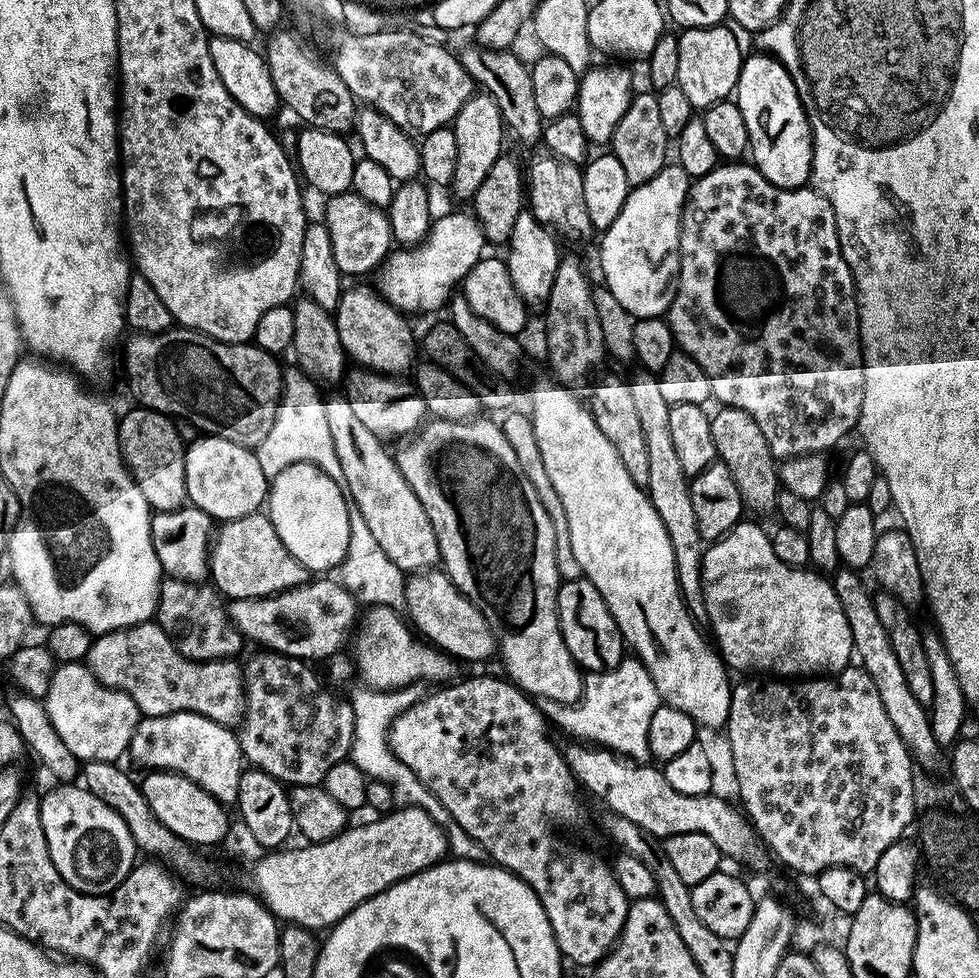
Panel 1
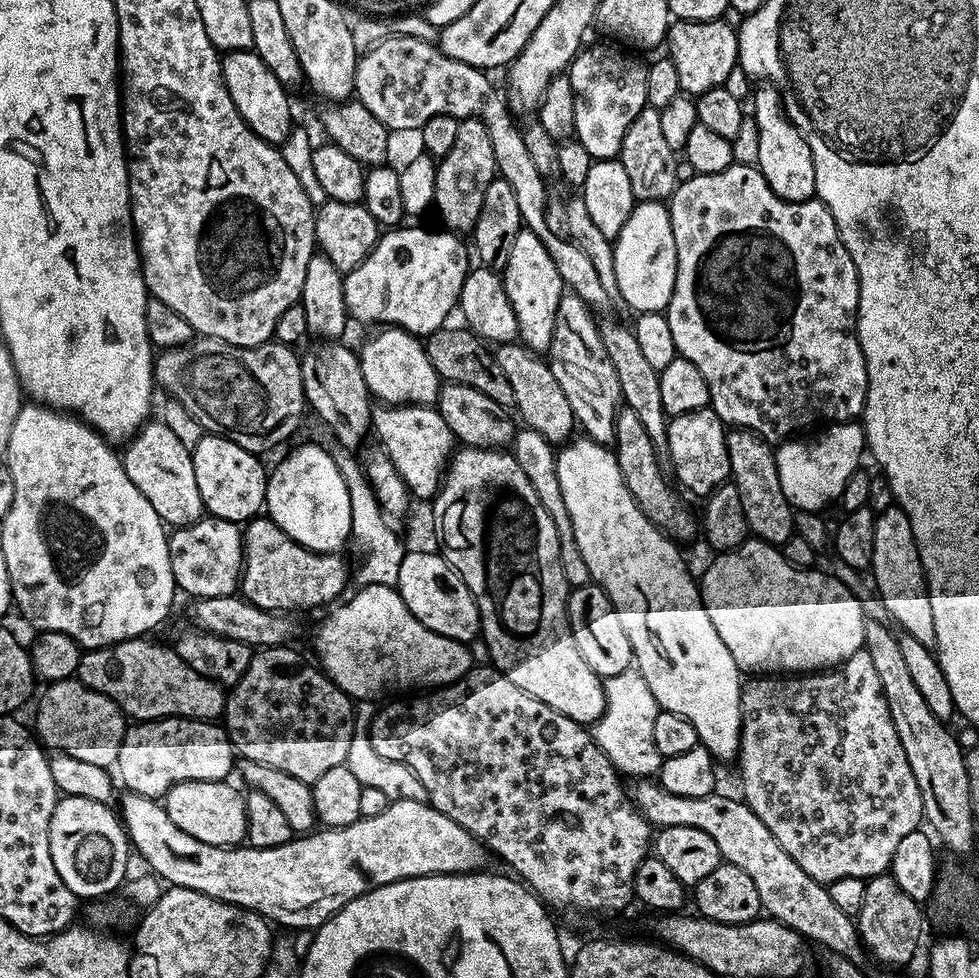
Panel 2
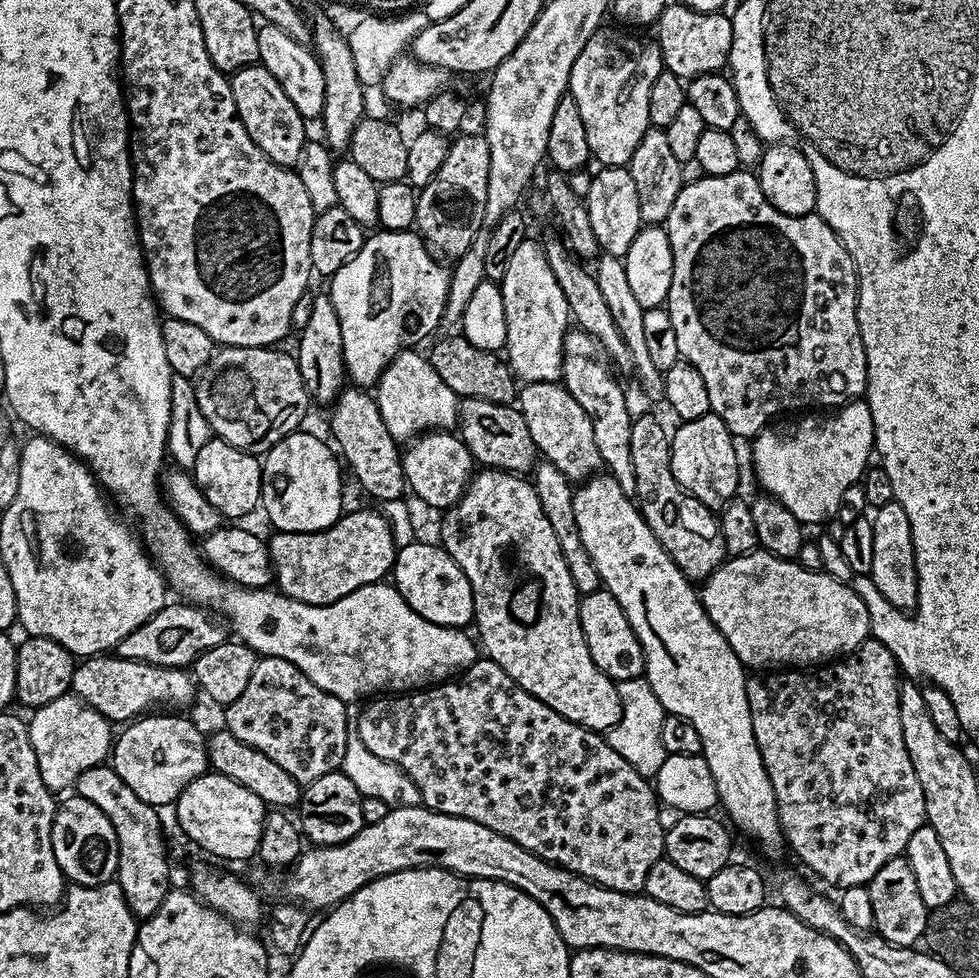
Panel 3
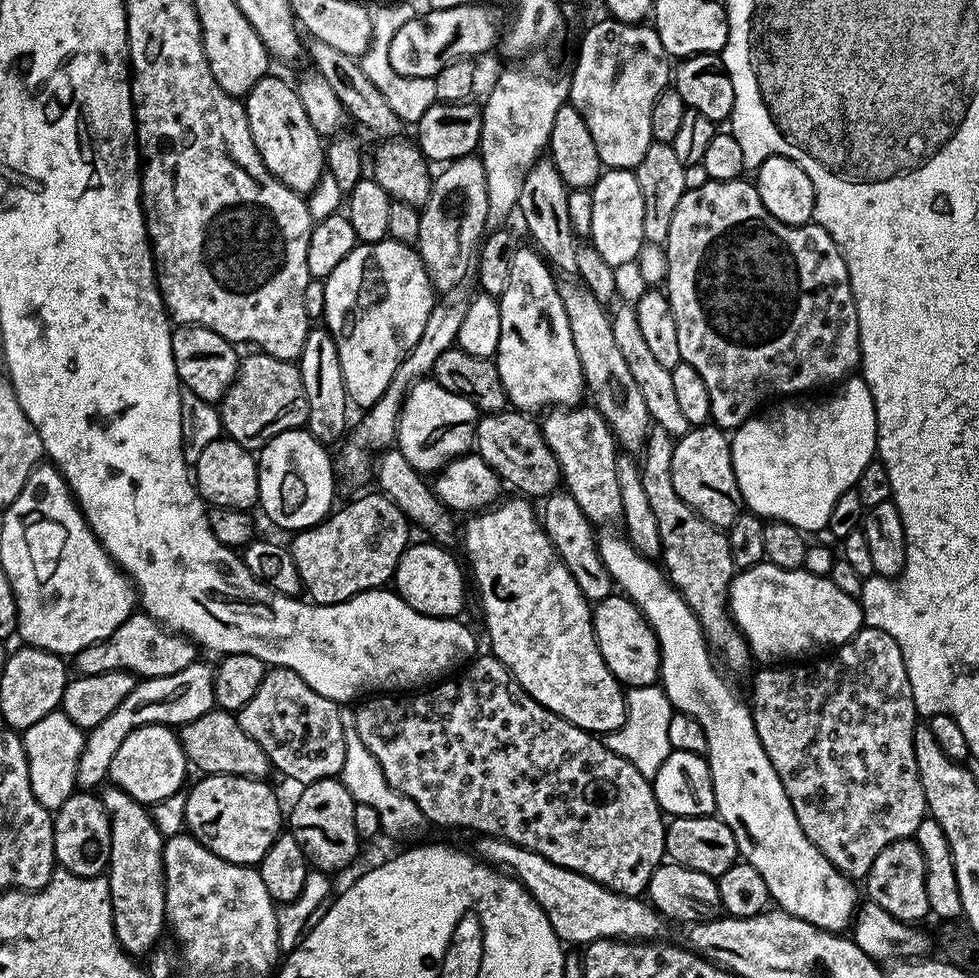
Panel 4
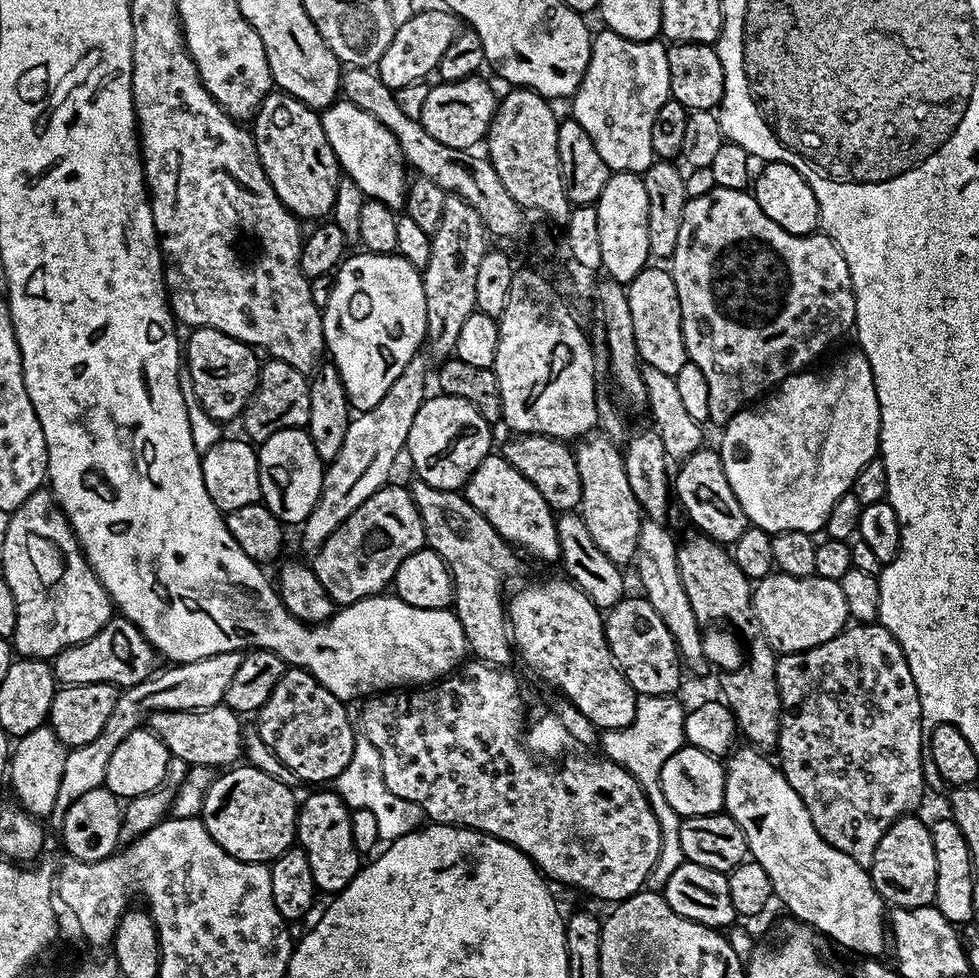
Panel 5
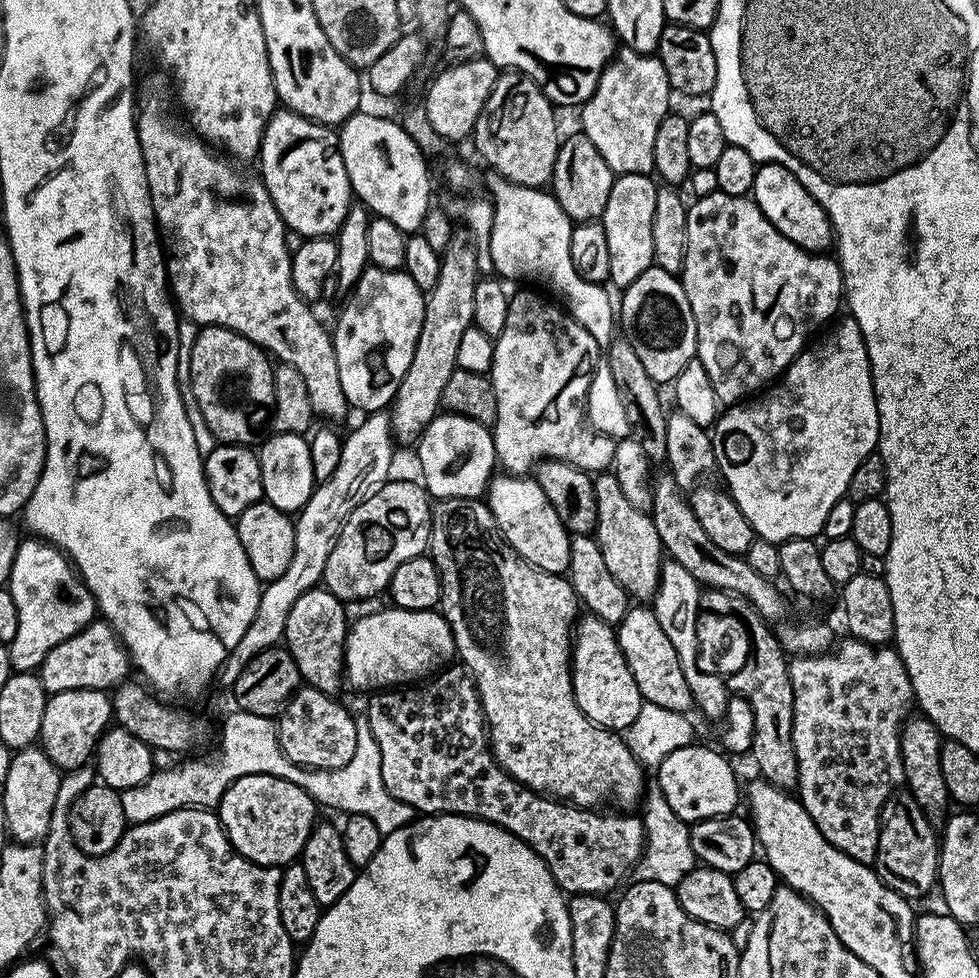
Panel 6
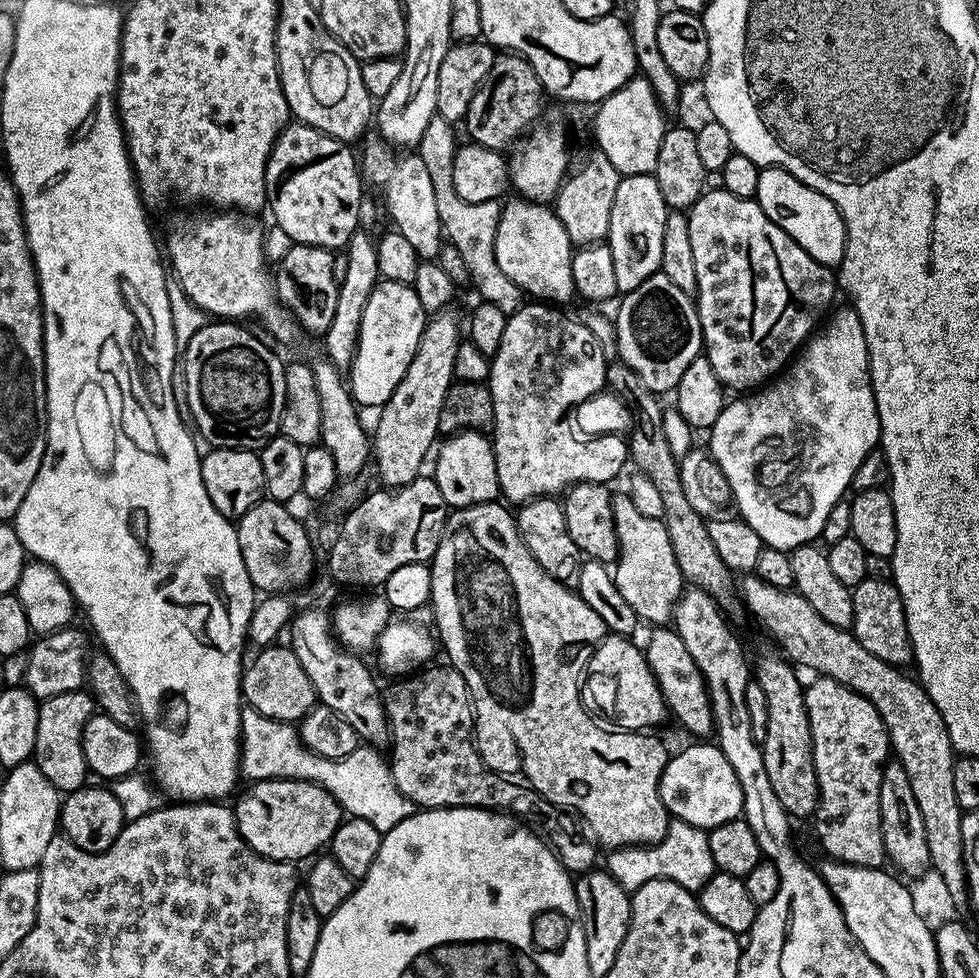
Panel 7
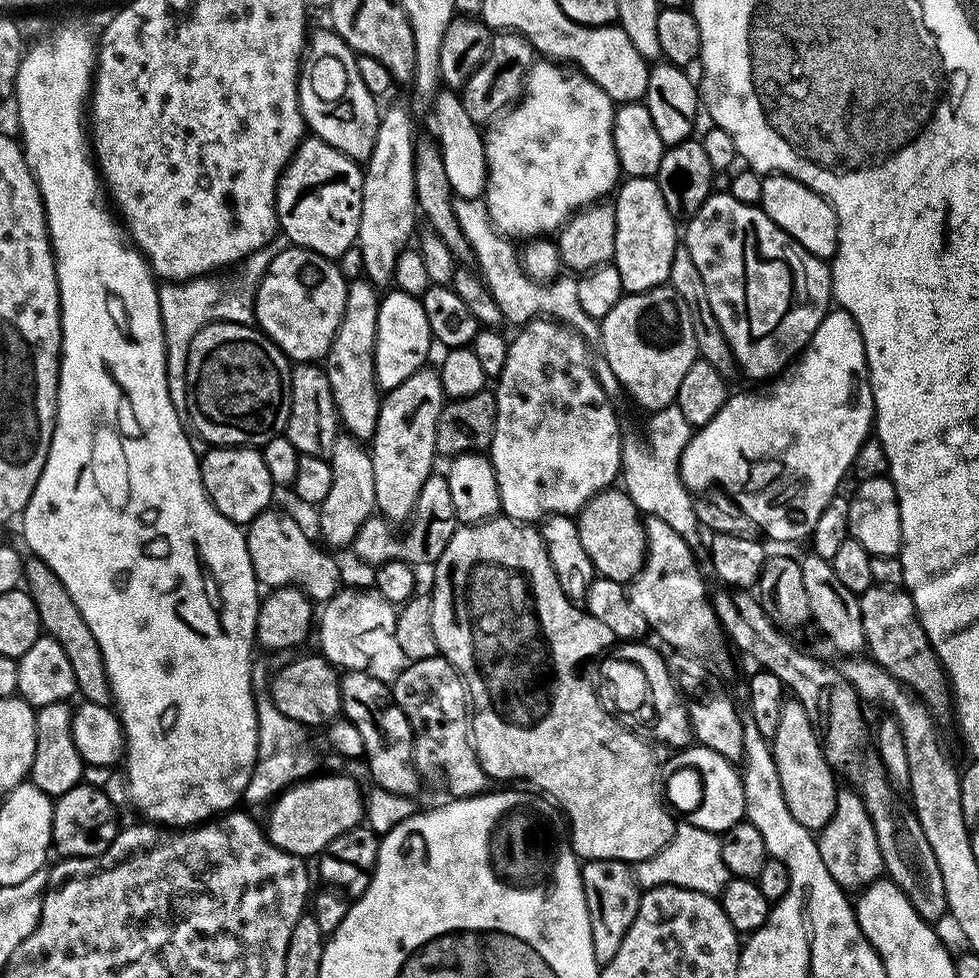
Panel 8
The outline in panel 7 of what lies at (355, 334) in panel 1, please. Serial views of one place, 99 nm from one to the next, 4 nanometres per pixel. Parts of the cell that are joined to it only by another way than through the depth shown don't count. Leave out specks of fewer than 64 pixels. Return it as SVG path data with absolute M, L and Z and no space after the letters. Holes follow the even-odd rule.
M457 432L443 442L445 444L441 443L434 452L434 479L438 490L442 490L442 498L446 498L449 509L493 503L501 495L493 441L478 432Z

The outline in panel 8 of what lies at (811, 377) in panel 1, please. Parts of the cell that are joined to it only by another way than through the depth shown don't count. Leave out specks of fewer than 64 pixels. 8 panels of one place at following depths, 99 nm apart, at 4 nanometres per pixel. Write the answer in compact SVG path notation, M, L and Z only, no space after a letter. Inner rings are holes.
M717 191L708 196L706 202L696 213L687 221L688 229L683 229L683 247L690 250L690 258L694 258L694 266L698 266L698 274L702 274L702 283L706 286L706 298L710 298L710 310L714 310L714 318L718 320L718 326L722 328L722 334L730 346L732 356L736 359L736 368L744 371L752 380L764 382L769 378L775 378L785 371L803 352L808 345L809 338L818 330L824 315L830 311L832 299L832 273L829 265L823 259L805 250L794 238L790 238L768 215L764 209L755 204L743 204L727 191Z

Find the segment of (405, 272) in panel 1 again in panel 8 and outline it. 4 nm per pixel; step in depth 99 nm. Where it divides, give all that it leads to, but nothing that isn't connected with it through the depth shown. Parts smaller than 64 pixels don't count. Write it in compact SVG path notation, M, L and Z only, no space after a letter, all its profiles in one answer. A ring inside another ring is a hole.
M392 290L380 301L378 310L378 334L374 346L374 374L381 390L402 386L410 374L429 363L428 351L434 348L430 322L426 322L426 310L419 299L399 290Z

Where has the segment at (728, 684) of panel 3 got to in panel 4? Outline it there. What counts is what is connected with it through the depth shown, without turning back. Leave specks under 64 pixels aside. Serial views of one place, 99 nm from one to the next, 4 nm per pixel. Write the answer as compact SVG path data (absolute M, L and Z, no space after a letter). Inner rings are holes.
M616 530L605 531L608 533L599 537L600 557L612 576L615 587L640 607L640 612L654 630L660 647L658 683L670 698L673 709L694 717L706 734L706 759L716 795L715 815L724 820L726 826L730 826L738 842L743 863L754 866L754 870L762 874L771 903L779 911L788 912L814 926L825 928L827 932L843 933L851 925L858 907L856 888L852 885L855 883L838 871L830 858L826 858L826 854L822 854L822 850L818 850L818 846L814 846L814 842L806 838L802 826L798 826L798 814L794 814L794 806L790 806L790 798L786 798L782 778L778 778L778 770L770 766L770 758L766 758L766 750L762 750L762 742L752 721L752 709L745 701L743 704L739 694L728 685L729 677L718 667L708 642L704 639L698 618L690 610L690 606L676 591L663 567L655 559L642 555L619 531L612 531Z

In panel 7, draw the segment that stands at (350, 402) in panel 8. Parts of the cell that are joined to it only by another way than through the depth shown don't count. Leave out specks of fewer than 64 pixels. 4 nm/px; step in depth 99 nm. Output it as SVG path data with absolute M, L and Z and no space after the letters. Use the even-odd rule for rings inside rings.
M357 230L350 239L343 254L347 257L347 273L338 290L338 306L334 309L334 318L330 326L322 334L326 358L338 369L351 369L352 359L358 346L360 327L362 326L362 310L366 310L366 302L370 302L370 294L374 294L380 283L378 270L378 250L376 240L365 230Z

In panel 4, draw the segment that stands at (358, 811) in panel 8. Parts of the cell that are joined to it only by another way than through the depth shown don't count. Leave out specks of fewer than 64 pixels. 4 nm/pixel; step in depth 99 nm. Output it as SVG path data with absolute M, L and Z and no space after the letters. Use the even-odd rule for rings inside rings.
M209 776L199 777L200 781L187 789L188 797L184 800L184 820L188 823L187 831L206 850L218 854L218 858L226 858L226 862L246 864L249 866L259 865L262 854L274 846L274 842L282 834L286 824L286 816L280 813L280 800L276 797L274 789L268 785L267 779L255 780L249 776Z

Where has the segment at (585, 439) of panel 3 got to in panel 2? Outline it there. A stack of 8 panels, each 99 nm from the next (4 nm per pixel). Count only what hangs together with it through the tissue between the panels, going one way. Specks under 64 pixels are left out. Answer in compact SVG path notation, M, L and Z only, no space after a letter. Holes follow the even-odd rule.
M519 342L499 345L494 355L498 366L502 366L502 374L506 374L514 389L514 408L518 416L520 411L519 419L524 419L527 427L538 430L538 434L554 446L563 445L573 435L571 432L577 431L578 425L574 410L570 410L570 402L566 402L566 394L562 394L562 386L558 386L558 378L554 378L547 359Z

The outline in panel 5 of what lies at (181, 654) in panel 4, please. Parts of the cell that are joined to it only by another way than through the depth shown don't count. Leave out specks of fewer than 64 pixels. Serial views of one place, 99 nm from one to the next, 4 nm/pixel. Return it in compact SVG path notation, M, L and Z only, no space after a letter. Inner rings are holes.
M116 614L106 622L106 626L102 626L102 630L98 630L98 634L94 634L94 638L86 638L86 642L62 649L51 661L51 666L57 685L86 686L90 682L106 682L123 690L153 675L156 660L158 656L152 643L142 635L138 626L125 616Z

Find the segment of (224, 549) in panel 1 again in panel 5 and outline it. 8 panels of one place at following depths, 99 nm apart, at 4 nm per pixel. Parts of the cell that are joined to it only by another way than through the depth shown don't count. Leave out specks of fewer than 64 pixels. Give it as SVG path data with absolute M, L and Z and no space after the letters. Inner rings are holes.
M385 486L379 488L373 496L366 498L330 538L315 553L311 561L311 568L326 586L326 594L337 605L353 604L365 600L368 596L379 596L384 588L396 579L398 566L410 554L425 547L424 527L422 518L418 514L418 506L414 502L411 491L407 487L392 488Z

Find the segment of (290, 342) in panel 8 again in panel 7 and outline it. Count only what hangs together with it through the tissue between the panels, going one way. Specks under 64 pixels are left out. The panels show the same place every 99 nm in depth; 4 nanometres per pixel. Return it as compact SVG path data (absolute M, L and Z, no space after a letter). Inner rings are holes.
M293 244L290 254L278 261L280 269L274 272L276 295L305 333L323 334L334 318L340 285L334 280L333 267L334 255L329 249L308 244Z

